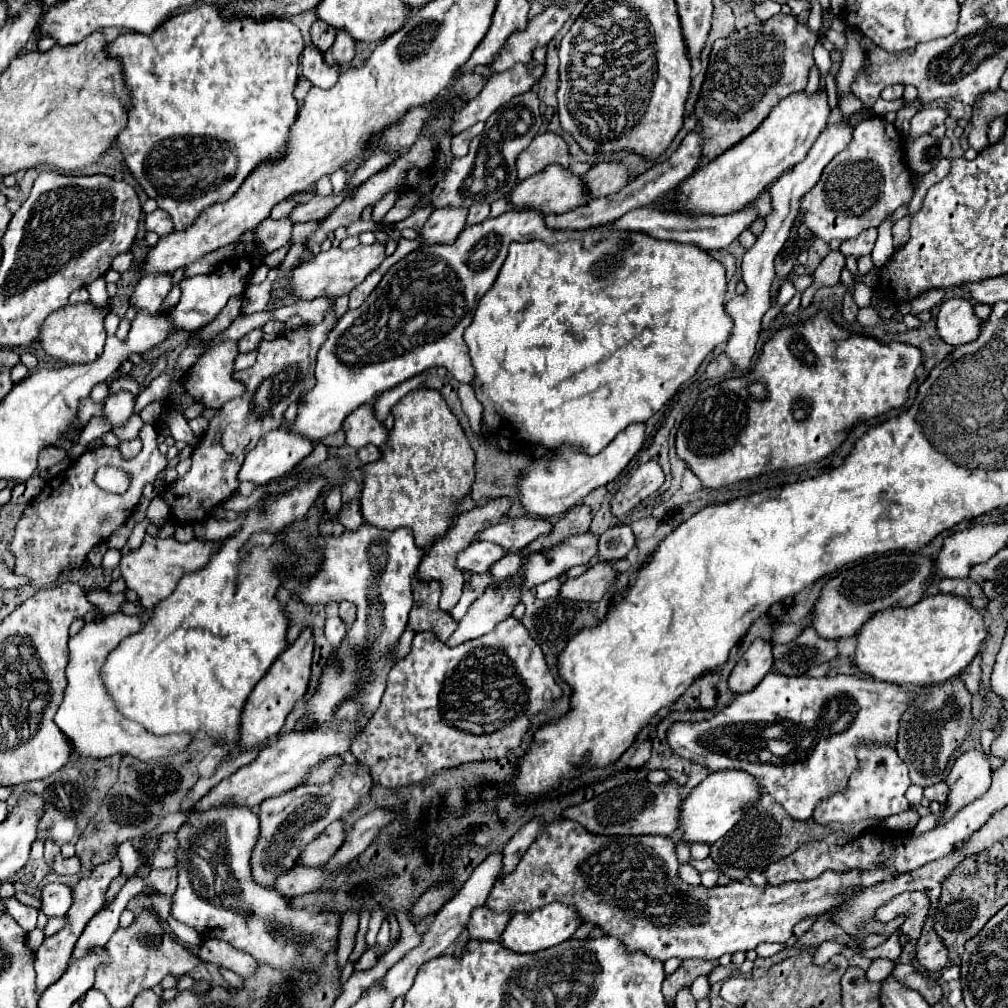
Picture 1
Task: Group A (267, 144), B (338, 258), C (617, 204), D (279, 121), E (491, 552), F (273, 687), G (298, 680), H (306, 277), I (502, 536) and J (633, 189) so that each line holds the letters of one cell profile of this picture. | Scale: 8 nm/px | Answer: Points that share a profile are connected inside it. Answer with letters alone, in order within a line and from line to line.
A D
B H
C J
E
F G
I

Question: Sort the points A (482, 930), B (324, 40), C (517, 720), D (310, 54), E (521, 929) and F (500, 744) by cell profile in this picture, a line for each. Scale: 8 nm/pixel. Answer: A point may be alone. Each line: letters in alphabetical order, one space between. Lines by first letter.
A
B
C F
D
E

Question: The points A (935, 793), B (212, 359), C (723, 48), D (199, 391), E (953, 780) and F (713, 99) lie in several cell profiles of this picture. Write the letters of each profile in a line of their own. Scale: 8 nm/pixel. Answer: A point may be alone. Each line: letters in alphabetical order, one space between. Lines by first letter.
A
B D
C F
E

